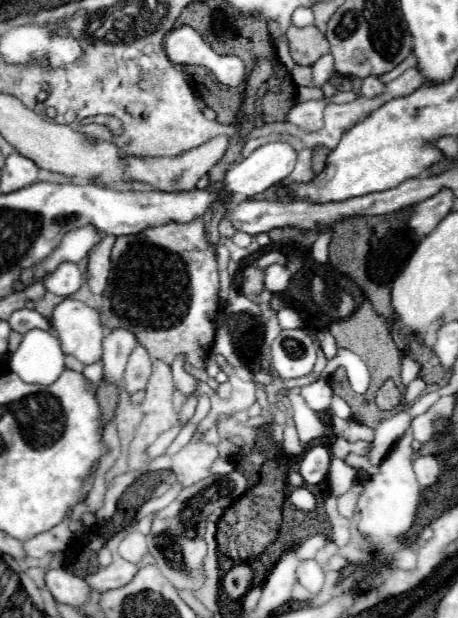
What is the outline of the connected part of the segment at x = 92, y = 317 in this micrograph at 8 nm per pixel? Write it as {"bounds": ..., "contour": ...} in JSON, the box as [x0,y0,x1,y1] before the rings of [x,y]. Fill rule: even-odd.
{"bounds":[50,299,104,365],"contour":[[[64,299],[62,303],[56,305],[50,325],[58,331],[60,335],[60,343],[62,343],[62,351],[68,355],[74,355],[78,361],[82,361],[84,365],[90,365],[94,361],[98,361],[102,357],[102,339],[104,339],[104,325],[100,323],[100,313],[92,307],[88,307],[86,303],[78,301],[78,299]]]}

